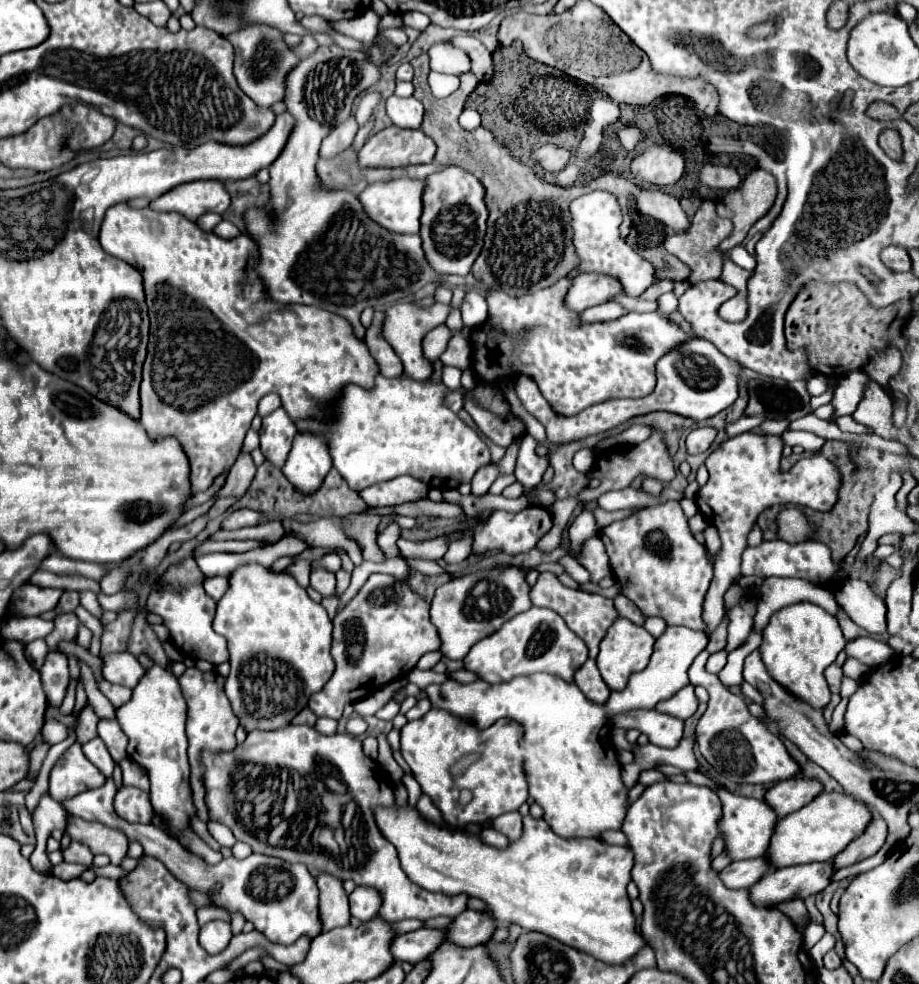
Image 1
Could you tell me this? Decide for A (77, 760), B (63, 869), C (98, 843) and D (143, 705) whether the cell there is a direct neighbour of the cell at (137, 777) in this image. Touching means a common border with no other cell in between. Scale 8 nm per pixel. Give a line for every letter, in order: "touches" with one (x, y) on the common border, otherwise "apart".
A: apart
B: apart
C: apart
D: touches (143, 768)

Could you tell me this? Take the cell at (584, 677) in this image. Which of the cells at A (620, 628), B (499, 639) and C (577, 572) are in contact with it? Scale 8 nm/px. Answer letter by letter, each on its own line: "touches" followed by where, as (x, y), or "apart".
A: touches (601, 676)
B: touches (578, 668)
C: apart

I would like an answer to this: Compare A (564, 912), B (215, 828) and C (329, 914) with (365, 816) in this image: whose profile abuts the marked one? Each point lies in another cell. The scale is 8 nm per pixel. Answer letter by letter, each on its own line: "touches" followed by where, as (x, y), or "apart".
A: touches (398, 854)
B: touches (227, 826)
C: touches (331, 874)

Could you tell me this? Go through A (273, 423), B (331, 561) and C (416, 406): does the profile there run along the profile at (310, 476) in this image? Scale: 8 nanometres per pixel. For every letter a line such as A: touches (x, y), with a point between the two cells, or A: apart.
A: touches (289, 451)
B: apart
C: touches (324, 441)

